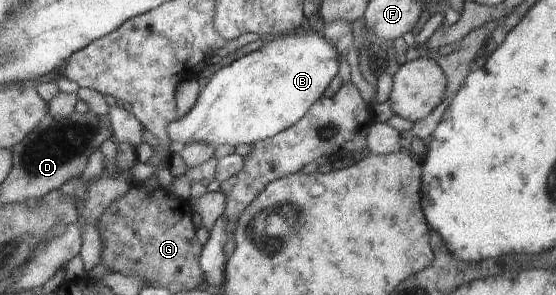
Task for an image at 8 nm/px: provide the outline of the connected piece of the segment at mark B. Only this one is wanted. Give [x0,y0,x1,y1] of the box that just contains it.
[167,25,339,150]

